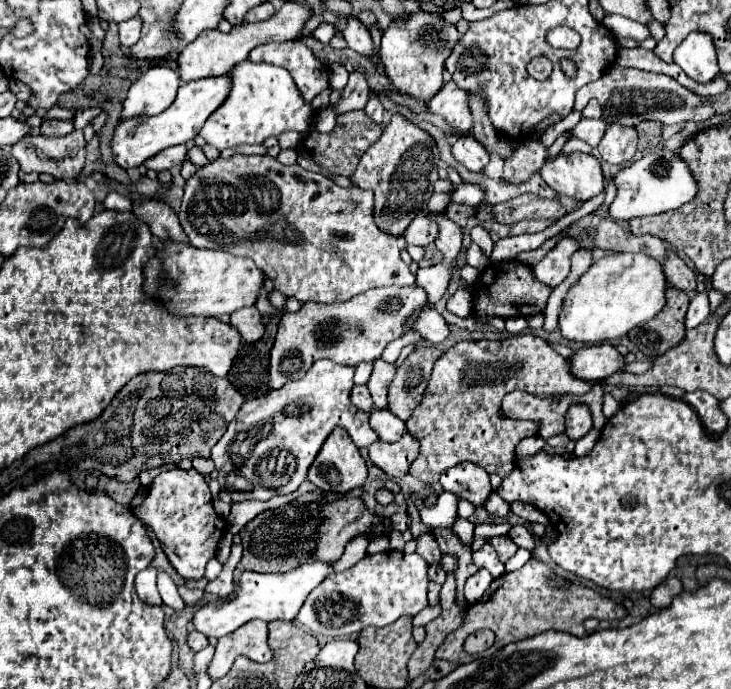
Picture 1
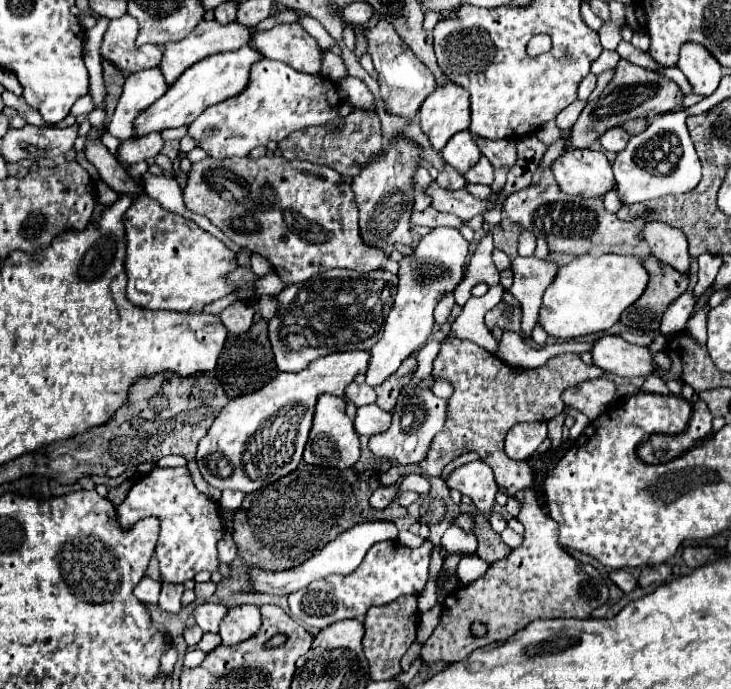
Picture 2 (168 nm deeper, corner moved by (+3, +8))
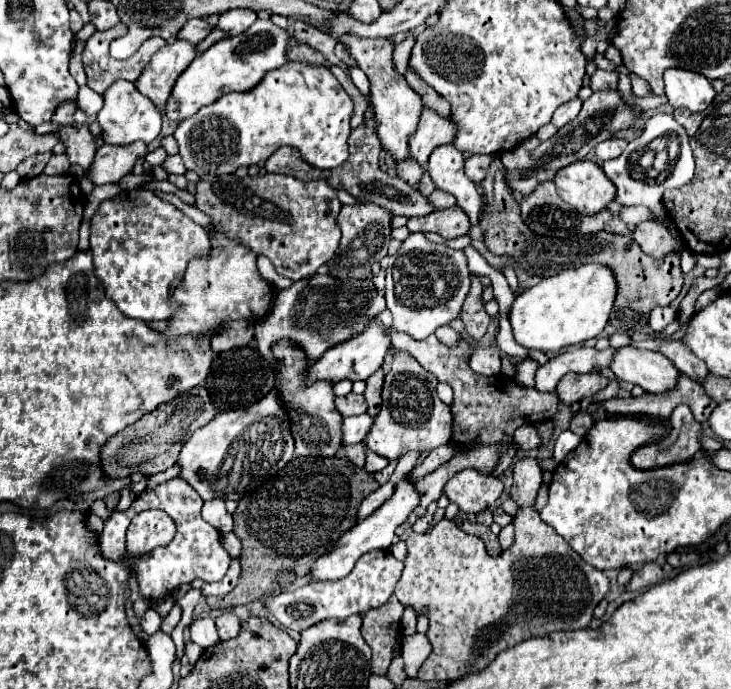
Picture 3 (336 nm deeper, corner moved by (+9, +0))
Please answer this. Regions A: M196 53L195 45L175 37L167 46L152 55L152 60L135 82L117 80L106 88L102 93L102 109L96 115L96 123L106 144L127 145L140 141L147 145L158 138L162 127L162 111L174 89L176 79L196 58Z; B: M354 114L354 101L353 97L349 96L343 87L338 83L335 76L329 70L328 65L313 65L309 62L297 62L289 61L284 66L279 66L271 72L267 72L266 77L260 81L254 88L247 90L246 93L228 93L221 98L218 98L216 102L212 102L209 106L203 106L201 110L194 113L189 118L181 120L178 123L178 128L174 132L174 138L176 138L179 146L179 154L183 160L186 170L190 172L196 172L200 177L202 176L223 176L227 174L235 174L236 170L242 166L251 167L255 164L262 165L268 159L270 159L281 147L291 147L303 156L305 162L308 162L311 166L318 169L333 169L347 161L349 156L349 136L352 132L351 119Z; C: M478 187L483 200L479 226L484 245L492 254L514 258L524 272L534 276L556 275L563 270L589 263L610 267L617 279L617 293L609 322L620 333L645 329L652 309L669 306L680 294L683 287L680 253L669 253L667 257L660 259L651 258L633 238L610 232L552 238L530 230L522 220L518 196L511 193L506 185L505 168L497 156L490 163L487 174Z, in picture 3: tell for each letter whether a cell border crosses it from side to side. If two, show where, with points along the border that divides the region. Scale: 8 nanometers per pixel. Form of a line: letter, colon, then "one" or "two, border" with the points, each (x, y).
A: two, border (135, 82), (135, 88), (161, 111)
B: one
C: one

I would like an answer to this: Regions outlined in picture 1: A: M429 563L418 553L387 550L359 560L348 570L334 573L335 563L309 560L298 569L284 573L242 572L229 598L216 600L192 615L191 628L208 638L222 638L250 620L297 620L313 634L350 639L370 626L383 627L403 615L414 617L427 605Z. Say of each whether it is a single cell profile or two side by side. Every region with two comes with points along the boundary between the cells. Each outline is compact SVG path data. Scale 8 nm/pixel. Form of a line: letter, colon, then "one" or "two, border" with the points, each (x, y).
A: two, border (333, 573), (325, 577), (306, 596), (296, 615)

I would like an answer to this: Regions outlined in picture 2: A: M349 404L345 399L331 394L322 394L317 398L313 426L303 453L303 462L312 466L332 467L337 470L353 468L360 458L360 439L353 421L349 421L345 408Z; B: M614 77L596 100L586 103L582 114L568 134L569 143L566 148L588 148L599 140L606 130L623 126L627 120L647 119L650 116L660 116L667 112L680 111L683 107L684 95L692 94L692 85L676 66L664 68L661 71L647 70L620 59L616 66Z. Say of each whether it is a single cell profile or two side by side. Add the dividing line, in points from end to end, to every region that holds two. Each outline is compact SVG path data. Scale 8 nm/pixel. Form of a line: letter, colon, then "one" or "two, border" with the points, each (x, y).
A: one
B: two, border (658, 72), (669, 77), (684, 94)

